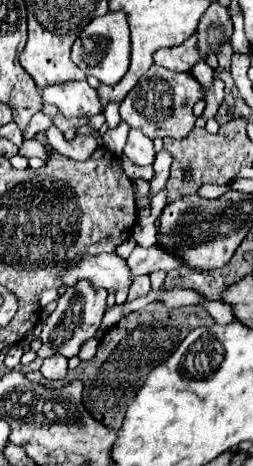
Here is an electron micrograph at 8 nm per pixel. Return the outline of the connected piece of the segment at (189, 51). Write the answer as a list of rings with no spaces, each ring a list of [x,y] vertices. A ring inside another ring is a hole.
[[[193,34],[187,42],[183,42],[177,48],[161,48],[159,52],[155,52],[153,62],[173,72],[189,72],[191,66],[199,60],[195,44],[197,44],[197,36]]]

